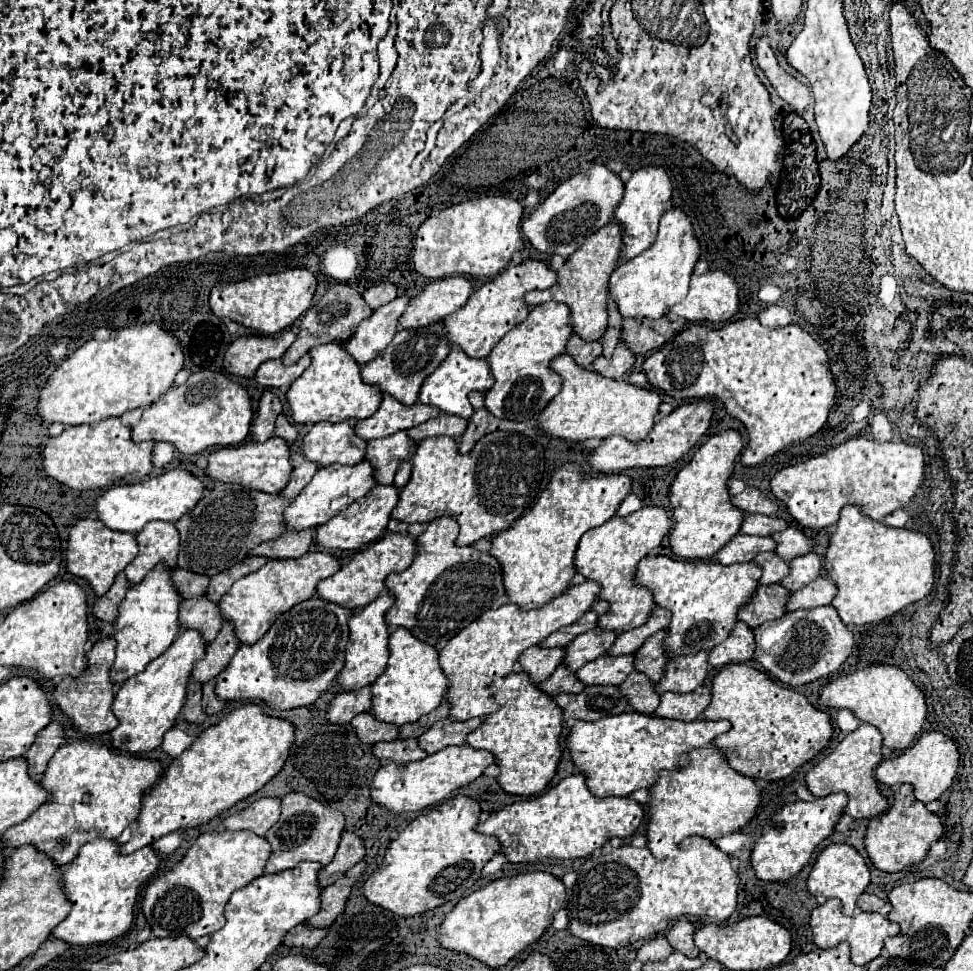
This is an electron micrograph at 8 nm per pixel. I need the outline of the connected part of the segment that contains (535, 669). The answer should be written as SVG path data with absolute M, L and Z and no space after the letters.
M534 645L518 657L518 665L534 683L542 683L560 665L562 655L564 655L562 647L546 649L546 647Z

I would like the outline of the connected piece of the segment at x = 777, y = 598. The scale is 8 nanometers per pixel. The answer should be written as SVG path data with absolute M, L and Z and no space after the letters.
M780 583L776 585L760 585L752 599L746 601L746 605L738 611L738 621L746 623L750 629L774 621L786 613L784 605L790 597L790 591L786 591Z

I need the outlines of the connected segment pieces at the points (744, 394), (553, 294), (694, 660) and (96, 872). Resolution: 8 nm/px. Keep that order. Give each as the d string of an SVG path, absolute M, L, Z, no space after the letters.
M742 319L728 323L722 329L708 329L704 325L690 325L680 331L666 347L652 353L642 371L656 391L664 391L674 399L718 399L726 413L744 423L748 431L748 445L742 451L740 463L750 467L772 457L794 441L812 437L828 419L836 399L836 385L832 379L828 355L802 327L786 325L778 329L762 327L758 319Z
M610 221L606 227L598 229L596 233L588 235L586 241L566 259L566 263L558 269L558 281L554 287L546 291L530 291L526 293L524 301L530 307L542 305L546 301L558 301L568 305L570 309L570 325L572 331L582 337L584 341L598 341L606 331L606 283L614 267L618 265L618 251L622 247L622 227Z
M700 651L696 655L672 657L664 665L664 677L656 683L656 693L690 693L702 685L708 675L708 653Z
M96 839L86 843L78 857L62 871L62 891L72 903L68 917L54 927L52 939L60 939L68 945L96 945L108 943L128 931L132 925L132 909L136 901L136 889L142 887L148 877L158 869L160 859L152 847L134 851L132 855L120 855L120 845L108 839Z

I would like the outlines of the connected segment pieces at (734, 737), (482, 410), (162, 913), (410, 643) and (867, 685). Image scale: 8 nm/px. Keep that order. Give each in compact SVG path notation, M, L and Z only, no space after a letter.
M746 663L726 665L718 671L718 675L712 679L712 701L702 711L704 719L728 719L732 723L732 729L724 735L718 735L712 745L722 751L726 757L726 763L734 771L738 771L744 777L752 777L754 781L766 779L766 781L778 781L794 773L802 763L810 761L832 737L832 723L830 715L824 711L814 709L808 699L788 687L782 687L780 683L774 683L764 671L754 669Z
M472 391L468 395L472 407L474 407L474 415L468 419L468 427L464 431L464 435L460 437L460 443L458 443L458 451L464 453L464 451L470 451L476 441L488 433L494 433L494 431L518 431L518 423L510 423L506 419L494 419L494 415L490 415L486 411L486 407L482 407L482 395L484 393L478 393L478 391Z
M222 831L204 833L188 849L166 875L158 875L144 891L142 913L154 933L154 937L180 937L186 935L192 941L210 935L222 927L224 907L230 895L248 885L252 879L264 873L266 859L270 857L270 845L264 837L250 831Z
M400 627L390 633L388 651L390 657L384 673L370 685L372 689L370 713L382 723L392 723L392 725L414 723L442 703L448 687L446 675L438 667L438 651L414 639L410 631L402 631Z
M872 665L838 677L822 689L818 703L828 709L848 709L860 721L874 725L882 735L882 743L890 749L910 747L926 721L924 693L902 669L892 665Z

